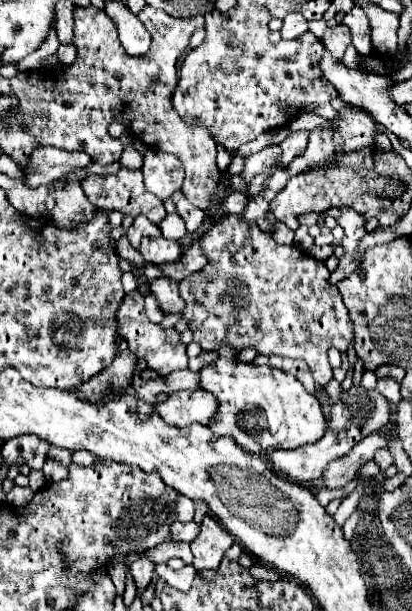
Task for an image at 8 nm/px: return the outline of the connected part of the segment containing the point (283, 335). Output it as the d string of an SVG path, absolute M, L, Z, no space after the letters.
M225 215L225 219L223 219L219 225L211 227L211 229L199 239L199 243L201 243L205 255L209 257L209 263L207 263L201 271L189 275L189 279L183 279L183 281L179 283L179 293L181 293L181 297L185 299L185 317L191 319L191 325L189 325L189 327L193 329L193 339L203 347L203 351L215 351L215 347L219 347L219 345L229 345L229 347L233 347L233 349L237 349L237 351L251 347L251 349L255 349L259 355L281 355L281 357L305 359L305 363L309 365L309 369L311 369L311 373L313 373L313 379L315 379L319 385L327 385L327 383L333 379L333 367L331 367L331 363L329 363L329 359L327 359L327 351L329 351L329 347L335 347L335 349L339 349L343 355L347 355L347 349L349 349L349 345L351 345L351 341L353 341L353 323L351 323L351 319L349 319L349 311L345 311L345 303L343 303L343 299L341 299L339 289L329 283L329 271L327 271L325 263L323 263L323 261L317 261L317 259L313 259L313 257L309 257L309 255L299 253L301 249L297 249L297 247L287 247L287 245L275 243L265 231L259 229L257 223L247 221L247 219L239 219L237 215Z

